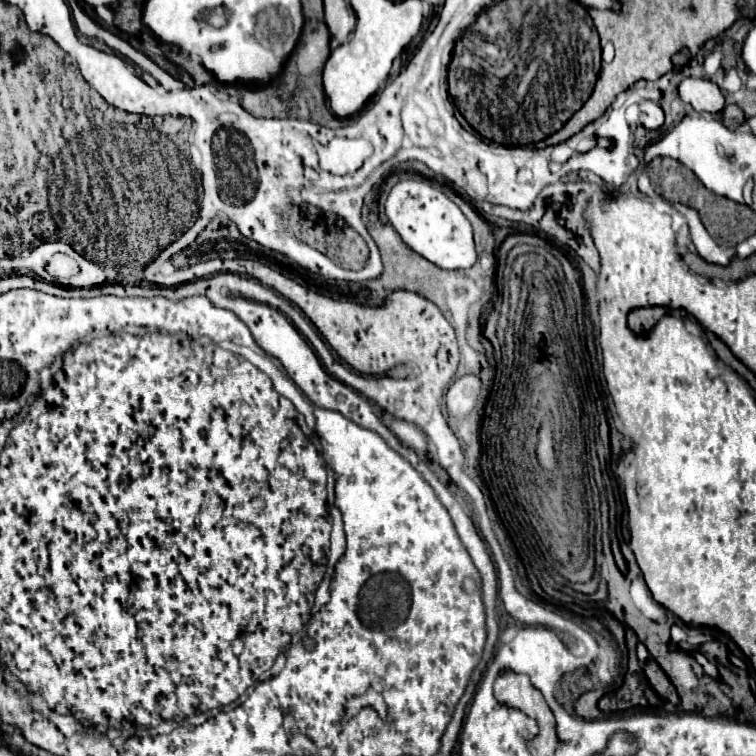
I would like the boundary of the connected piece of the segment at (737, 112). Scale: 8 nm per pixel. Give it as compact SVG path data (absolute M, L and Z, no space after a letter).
M728 104L728 106L724 108L724 112L722 112L722 122L724 122L728 128L738 128L740 124L744 124L746 118L744 118L742 108L736 106L736 104Z

